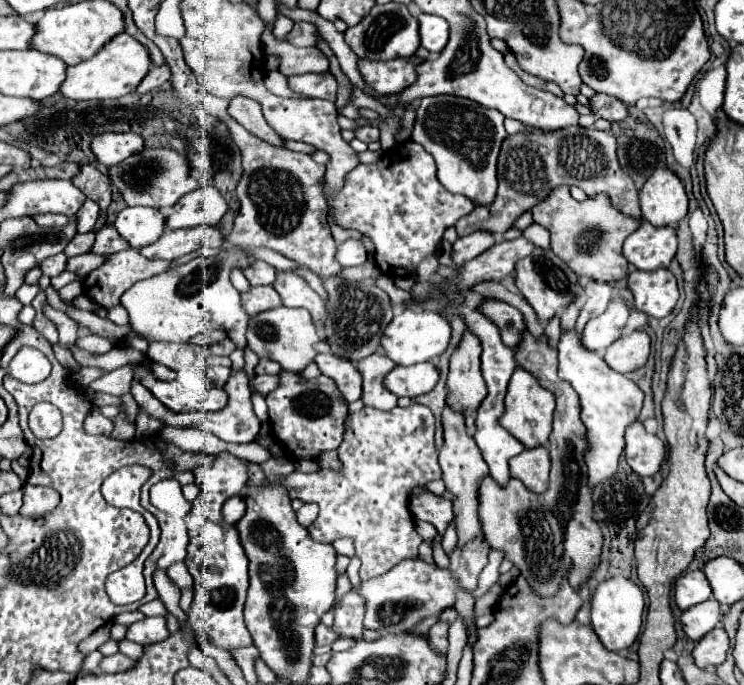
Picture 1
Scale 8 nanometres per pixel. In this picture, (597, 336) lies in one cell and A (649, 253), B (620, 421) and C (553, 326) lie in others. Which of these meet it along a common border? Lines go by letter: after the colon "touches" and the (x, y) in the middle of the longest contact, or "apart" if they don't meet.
A: apart
B: touches (586, 347)
C: apart

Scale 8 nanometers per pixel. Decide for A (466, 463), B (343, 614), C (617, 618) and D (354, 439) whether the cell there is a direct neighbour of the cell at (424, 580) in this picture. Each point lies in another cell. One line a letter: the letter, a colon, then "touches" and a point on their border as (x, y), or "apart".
A: touches (469, 541)
B: touches (363, 605)
C: apart
D: touches (390, 569)

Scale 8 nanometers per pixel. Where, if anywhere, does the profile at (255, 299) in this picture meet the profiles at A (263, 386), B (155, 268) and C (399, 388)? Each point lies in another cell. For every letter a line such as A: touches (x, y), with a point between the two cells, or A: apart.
A: apart
B: apart
C: apart

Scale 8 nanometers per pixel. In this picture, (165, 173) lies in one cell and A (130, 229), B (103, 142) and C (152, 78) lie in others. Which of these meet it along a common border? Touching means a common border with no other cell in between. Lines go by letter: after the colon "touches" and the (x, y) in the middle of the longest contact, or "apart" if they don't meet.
A: touches (143, 205)
B: touches (126, 157)
C: apart

